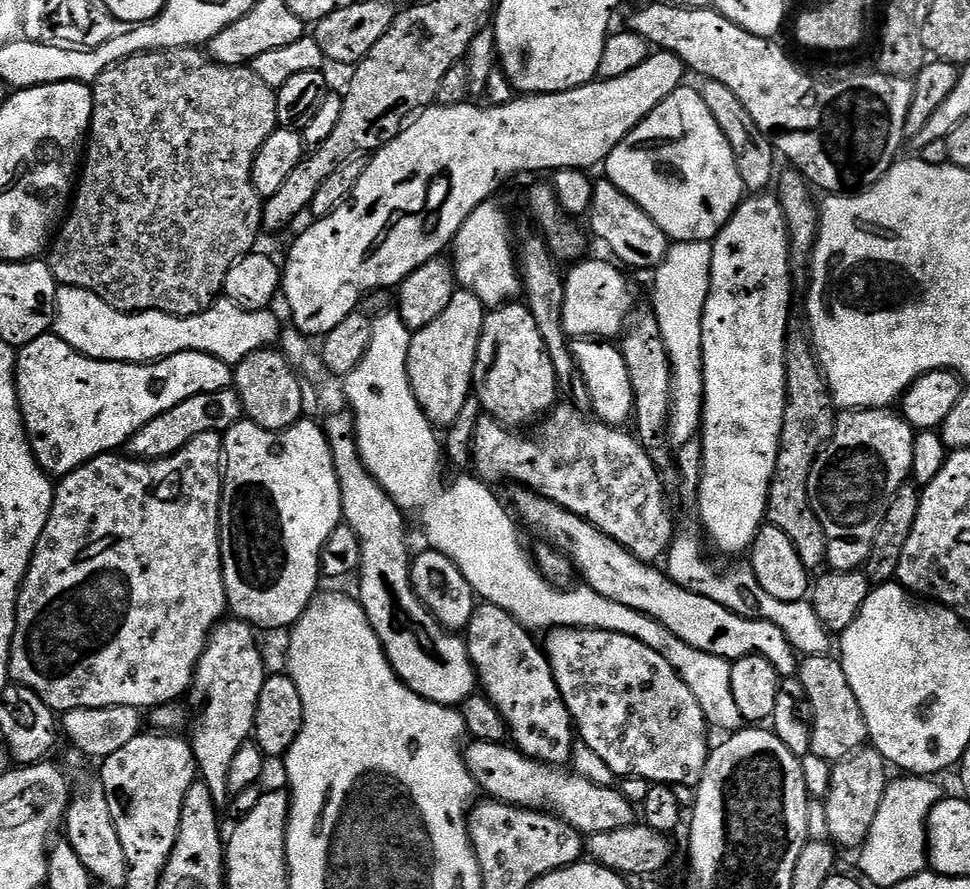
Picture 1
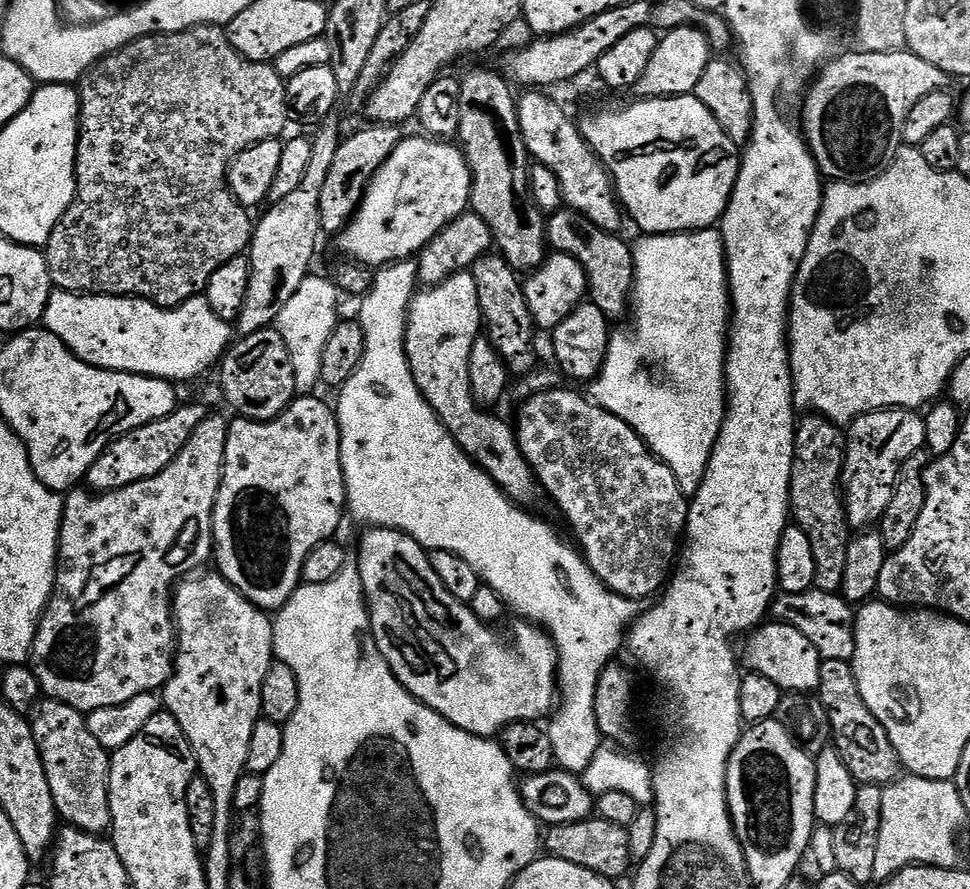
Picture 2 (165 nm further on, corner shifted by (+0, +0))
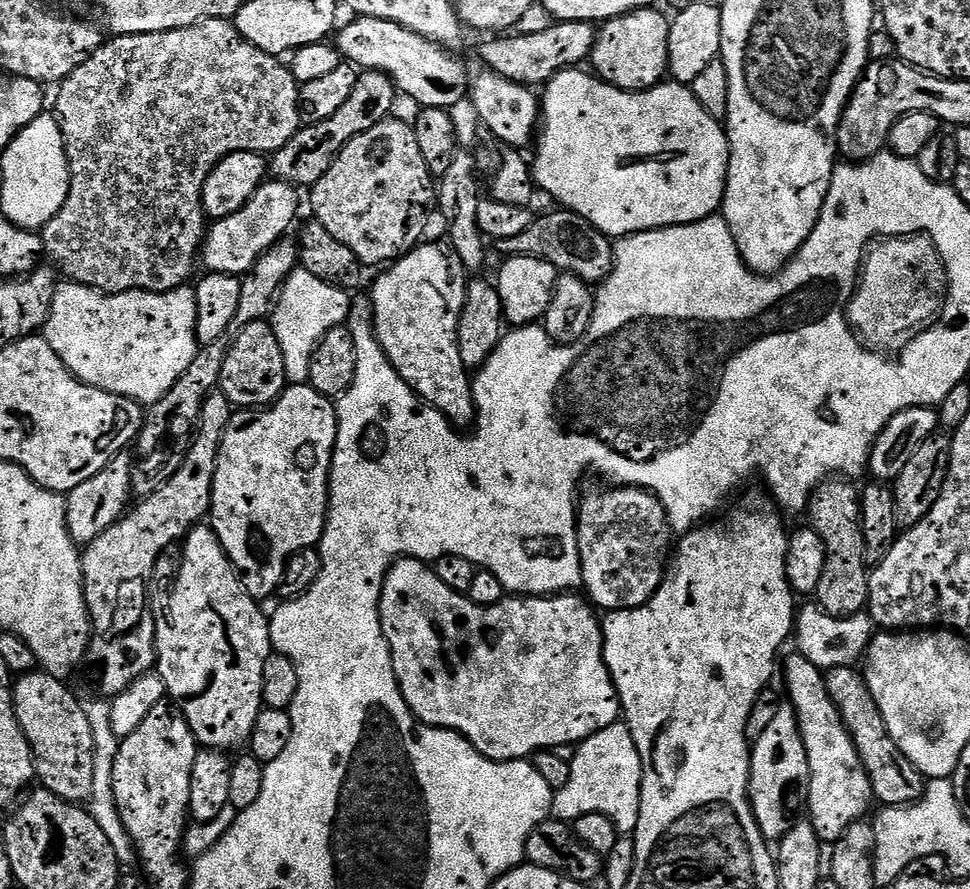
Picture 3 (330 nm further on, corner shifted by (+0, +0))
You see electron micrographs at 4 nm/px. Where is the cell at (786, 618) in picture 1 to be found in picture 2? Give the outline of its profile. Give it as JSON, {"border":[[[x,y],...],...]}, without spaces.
{"border":[[[808,589],[802,594],[781,593],[773,601],[772,614],[781,623],[793,625],[814,643],[823,660],[851,661],[856,645],[856,612],[843,596]]]}

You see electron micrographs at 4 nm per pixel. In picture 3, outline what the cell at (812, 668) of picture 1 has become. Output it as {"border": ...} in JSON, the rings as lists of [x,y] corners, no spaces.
{"border":[[[859,667],[827,669],[824,681],[826,690],[846,726],[854,746],[858,750],[858,758],[868,771],[873,797],[884,806],[915,804],[924,797],[926,778],[916,769],[914,762],[898,750],[894,738],[890,738],[890,730],[886,730],[886,722],[882,718],[882,710],[878,710],[878,702],[874,702],[874,694],[870,694],[870,686],[865,673]]]}

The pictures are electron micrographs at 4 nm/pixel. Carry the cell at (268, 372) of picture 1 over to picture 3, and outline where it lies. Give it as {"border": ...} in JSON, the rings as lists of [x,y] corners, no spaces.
{"border":[[[268,320],[250,322],[250,326],[239,329],[235,335],[236,341],[233,339],[229,343],[226,362],[222,362],[219,391],[224,392],[228,401],[237,409],[267,408],[289,387],[282,346],[278,346],[278,338]]]}

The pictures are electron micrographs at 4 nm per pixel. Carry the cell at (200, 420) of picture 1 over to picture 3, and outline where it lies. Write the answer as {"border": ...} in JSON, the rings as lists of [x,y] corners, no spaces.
{"border":[[[128,450],[119,452],[102,470],[98,470],[98,474],[94,474],[94,478],[86,478],[82,486],[74,486],[74,490],[66,494],[66,526],[73,544],[87,546],[94,542],[98,534],[106,534],[106,530],[110,530],[110,526],[114,526],[128,511],[133,499],[133,467],[133,453]]]}

